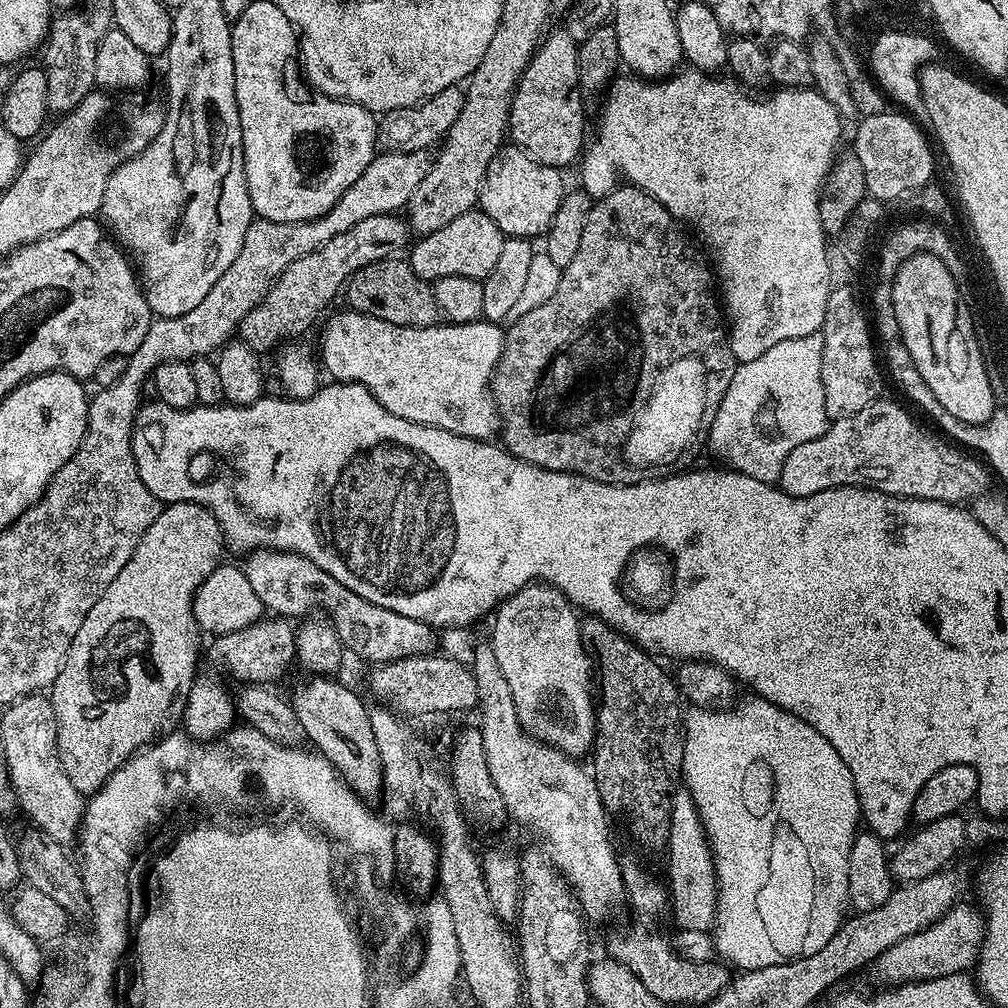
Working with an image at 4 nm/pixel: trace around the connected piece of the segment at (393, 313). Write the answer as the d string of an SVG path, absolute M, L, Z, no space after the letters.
M398 256L380 260L356 271L345 285L344 298L347 298L351 311L403 328L425 328L439 324L442 320L429 281L418 278L407 259Z

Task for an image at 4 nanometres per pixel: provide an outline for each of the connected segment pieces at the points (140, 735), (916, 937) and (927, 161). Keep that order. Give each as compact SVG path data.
M181 500L176 504L165 504L161 507L158 518L154 518L154 522L150 522L150 530L146 530L146 534L142 534L138 546L134 546L134 554L130 554L130 562L126 562L126 566L122 566L118 578L114 578L114 582L110 582L110 586L106 586L102 598L98 598L98 602L94 602L94 606L90 606L90 614L86 614L86 618L82 618L82 626L78 626L78 634L74 634L74 642L70 642L70 650L66 654L62 670L50 689L52 709L56 715L58 758L62 770L66 772L66 778L70 778L74 790L78 790L82 794L93 794L99 791L100 787L107 782L108 776L114 774L131 756L152 744L161 735L160 727L163 726L164 719L167 718L168 711L172 707L176 707L176 710L183 709L192 689L192 682L198 676L196 659L200 656L200 638L202 638L202 631L195 620L192 609L192 597L207 576L222 564L220 555L223 552L226 552L224 535L218 526L218 518L214 518L210 509L204 507L203 504L182 502Z
M957 903L938 922L926 926L902 942L894 942L890 950L877 957L874 965L876 976L884 986L915 984L917 980L937 980L950 974L971 973L980 957L980 947L984 941L984 917L979 907Z
M885 110L859 121L854 151L866 174L868 196L883 202L904 202L912 188L920 187L924 180L933 180L932 152L927 138L920 133L921 125L903 111L893 111Z

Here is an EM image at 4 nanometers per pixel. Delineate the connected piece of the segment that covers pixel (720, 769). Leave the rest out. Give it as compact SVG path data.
M751 699L742 701L740 705L737 703L727 710L695 706L687 709L684 718L684 767L682 769L682 784L692 795L694 806L704 824L704 832L712 849L713 866L716 868L716 882L719 884L714 948L719 955L721 952L725 956L723 959L733 969L736 967L736 970L746 972L756 972L766 966L792 964L795 960L801 960L822 950L822 946L826 946L826 942L834 938L834 934L850 912L848 859L850 846L862 824L860 799L856 793L854 778L850 774L850 766L842 762L838 750L834 750L834 746L830 746L830 742L826 742L826 738L822 738L822 734L818 734L818 730L814 730L811 724L802 722L802 718L774 706L768 700Z

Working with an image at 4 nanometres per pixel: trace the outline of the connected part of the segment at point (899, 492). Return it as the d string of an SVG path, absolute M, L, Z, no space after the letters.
M876 399L856 416L831 421L828 429L818 438L802 442L802 446L790 450L790 458L786 458L780 471L778 487L791 496L809 496L827 488L873 488L891 496L959 505L971 502L989 491L989 469L975 455L953 446L947 439L939 440L934 433L920 428L919 422L902 405L884 399Z

